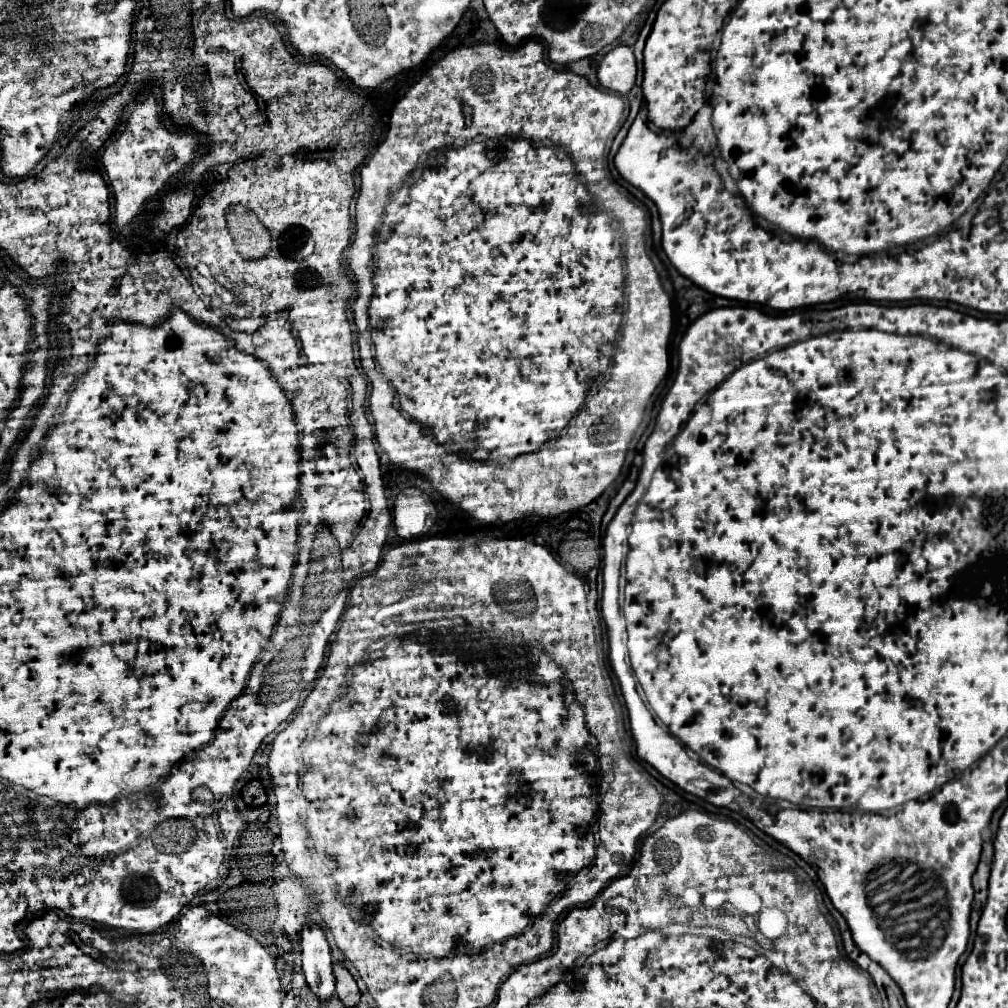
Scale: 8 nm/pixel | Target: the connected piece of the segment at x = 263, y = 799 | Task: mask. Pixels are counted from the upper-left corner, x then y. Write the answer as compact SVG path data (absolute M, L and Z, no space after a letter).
M249 781L245 787L243 787L243 799L249 807L259 807L259 805L265 805L267 803L267 791L263 787L261 781Z

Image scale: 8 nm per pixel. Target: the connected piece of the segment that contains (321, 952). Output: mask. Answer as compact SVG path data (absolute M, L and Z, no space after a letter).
M307 917L301 929L303 973L309 987L319 999L329 999L335 993L335 977L331 971L331 949L325 931Z

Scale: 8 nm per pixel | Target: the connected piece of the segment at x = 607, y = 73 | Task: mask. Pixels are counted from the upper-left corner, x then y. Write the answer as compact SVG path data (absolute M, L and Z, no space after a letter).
M619 45L611 49L599 63L597 79L605 89L615 91L619 95L627 95L635 85L635 71L637 69L633 49Z

